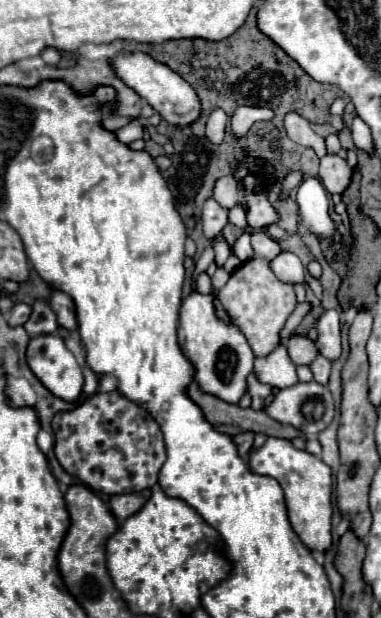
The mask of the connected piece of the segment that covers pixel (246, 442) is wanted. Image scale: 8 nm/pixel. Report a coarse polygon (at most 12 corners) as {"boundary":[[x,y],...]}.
{"boundary":[[241,432],[233,438],[239,454],[249,456],[253,432]]}

